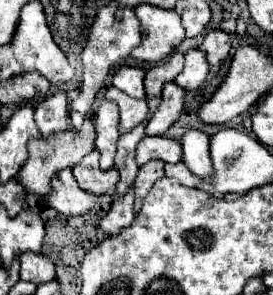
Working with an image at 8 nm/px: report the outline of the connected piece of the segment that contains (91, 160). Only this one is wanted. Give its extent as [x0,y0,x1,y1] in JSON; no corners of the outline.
[72,149,118,195]

